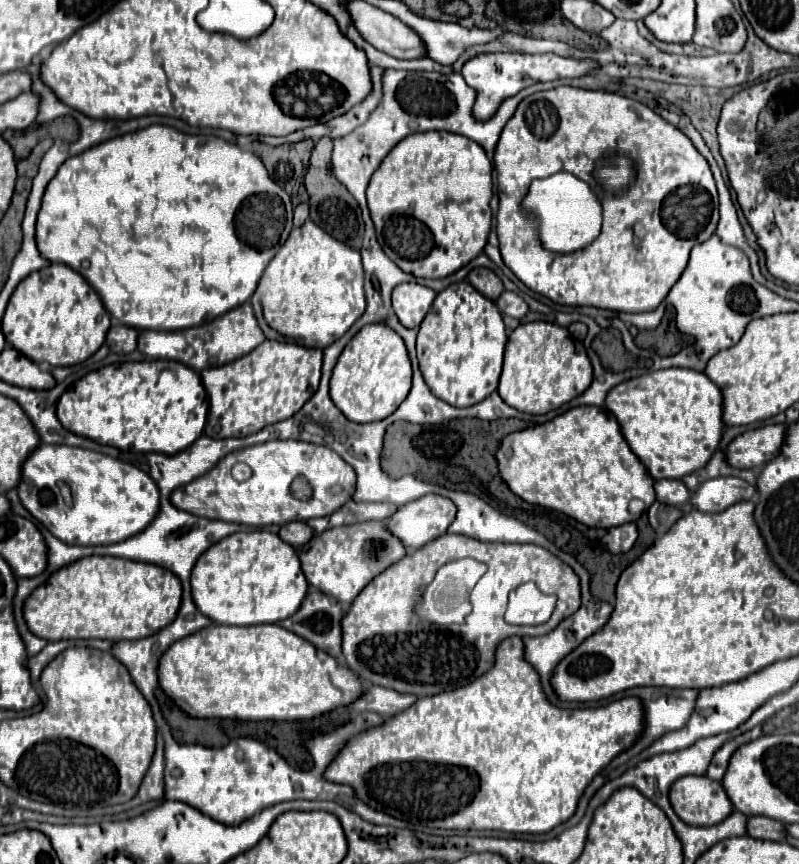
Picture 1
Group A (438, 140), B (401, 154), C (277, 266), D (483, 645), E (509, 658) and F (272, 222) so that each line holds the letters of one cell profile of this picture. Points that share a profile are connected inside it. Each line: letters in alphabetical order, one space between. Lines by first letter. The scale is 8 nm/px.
A B
C
D
E
F

